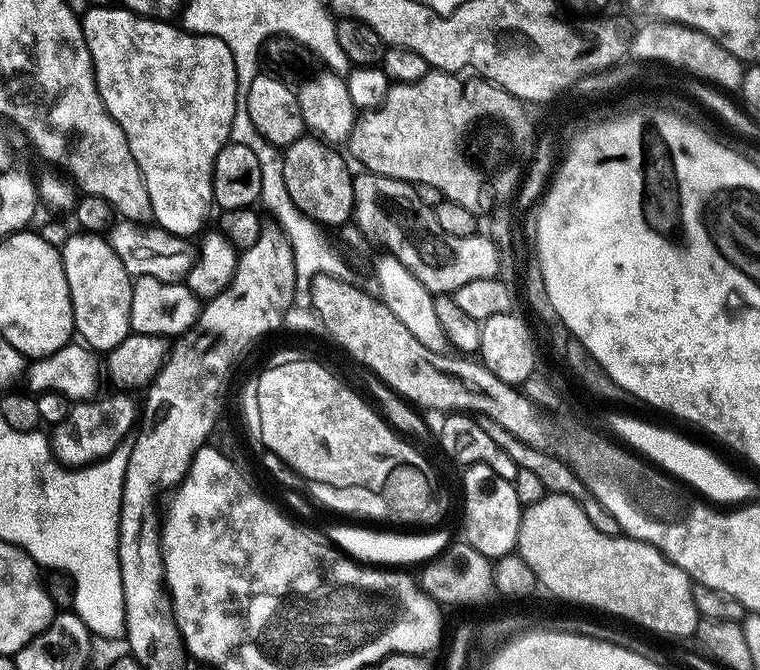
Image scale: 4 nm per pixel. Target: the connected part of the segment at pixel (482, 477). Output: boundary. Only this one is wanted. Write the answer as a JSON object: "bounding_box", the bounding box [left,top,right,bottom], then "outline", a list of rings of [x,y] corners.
{"bounding_box":[464,464,522,562],"outline":[[[470,464],[464,472],[464,536],[478,554],[495,562],[516,552],[522,506],[511,480],[502,478],[485,464]]]}

